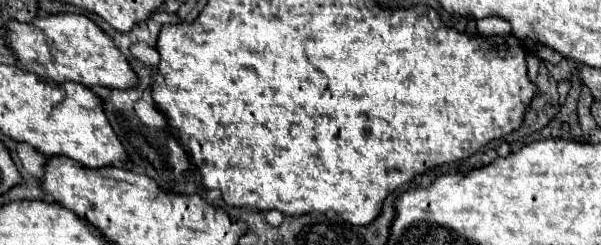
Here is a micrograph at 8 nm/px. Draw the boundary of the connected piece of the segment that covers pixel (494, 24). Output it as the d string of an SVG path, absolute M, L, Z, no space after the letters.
M488 16L478 20L478 32L482 36L504 36L504 34L510 34L510 24L502 18Z

